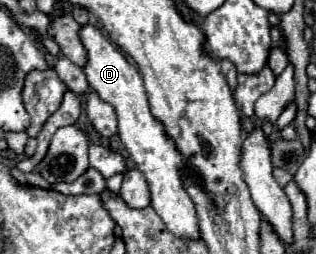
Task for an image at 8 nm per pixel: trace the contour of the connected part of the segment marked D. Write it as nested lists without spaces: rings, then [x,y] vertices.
[[[93,24],[81,26],[79,38],[87,50],[87,62],[83,66],[83,72],[87,76],[89,88],[97,92],[101,100],[109,102],[115,108],[119,120],[119,138],[127,148],[131,160],[137,164],[137,170],[145,176],[149,184],[151,206],[167,224],[169,232],[181,238],[199,238],[195,206],[181,182],[181,170],[185,170],[187,162],[175,150],[173,140],[165,136],[163,124],[151,116],[141,74],[135,70],[135,66],[129,64],[125,54],[111,40],[107,40],[107,36]]]

